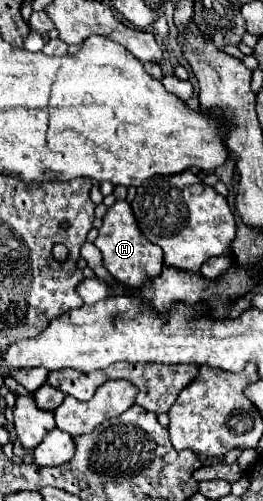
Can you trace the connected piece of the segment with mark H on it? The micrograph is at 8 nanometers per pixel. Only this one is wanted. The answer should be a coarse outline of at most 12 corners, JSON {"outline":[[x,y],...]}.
{"outline":[[117,200],[95,246],[109,274],[141,288],[163,268],[163,252]]}

